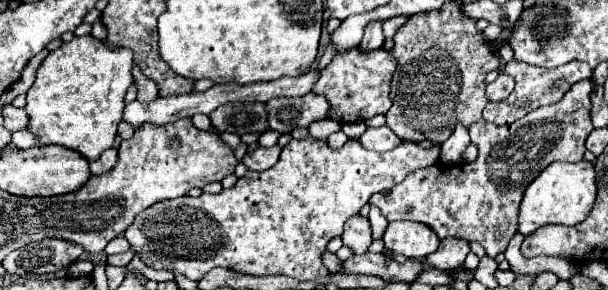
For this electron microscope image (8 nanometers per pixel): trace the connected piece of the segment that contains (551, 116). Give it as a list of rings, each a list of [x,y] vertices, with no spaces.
[[[580,80],[566,92],[566,96],[552,106],[538,108],[538,112],[530,112],[530,116],[524,116],[520,122],[514,122],[510,126],[496,126],[486,120],[478,120],[468,128],[471,142],[477,145],[478,158],[474,162],[466,162],[461,166],[426,166],[418,168],[416,172],[410,172],[400,184],[396,184],[390,194],[374,194],[370,204],[376,204],[384,218],[388,222],[394,220],[414,220],[430,226],[440,240],[454,236],[462,240],[476,240],[484,246],[486,254],[490,258],[496,258],[500,252],[506,252],[506,246],[510,238],[518,232],[518,208],[520,200],[524,196],[524,190],[550,162],[578,162],[582,160],[586,148],[586,138],[592,132],[592,120],[590,120],[590,92],[592,92],[592,80]]]

